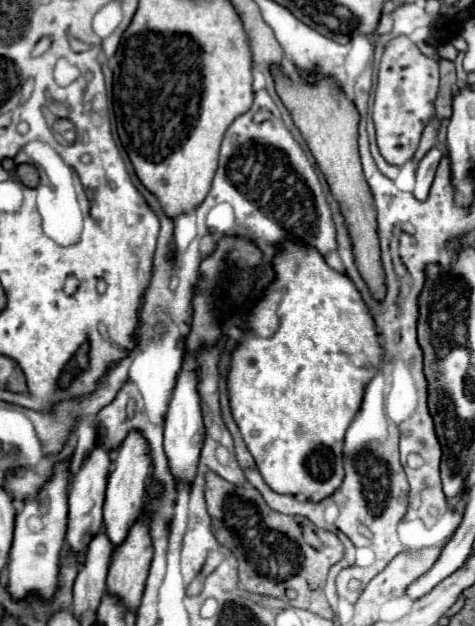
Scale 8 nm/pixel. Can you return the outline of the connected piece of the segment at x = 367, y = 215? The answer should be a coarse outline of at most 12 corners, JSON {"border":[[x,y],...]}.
{"border":[[273,67],[345,219],[355,265],[385,299],[359,113],[331,79],[299,85]]}

